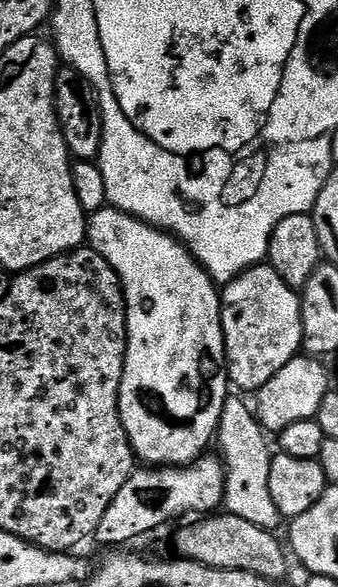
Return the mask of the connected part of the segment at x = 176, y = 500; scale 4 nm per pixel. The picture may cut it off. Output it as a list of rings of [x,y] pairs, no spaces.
[[[203,455],[185,467],[142,467],[130,474],[116,499],[104,511],[96,541],[106,547],[126,547],[129,541],[166,525],[185,513],[206,515],[223,504],[226,496],[226,466],[217,456]]]

